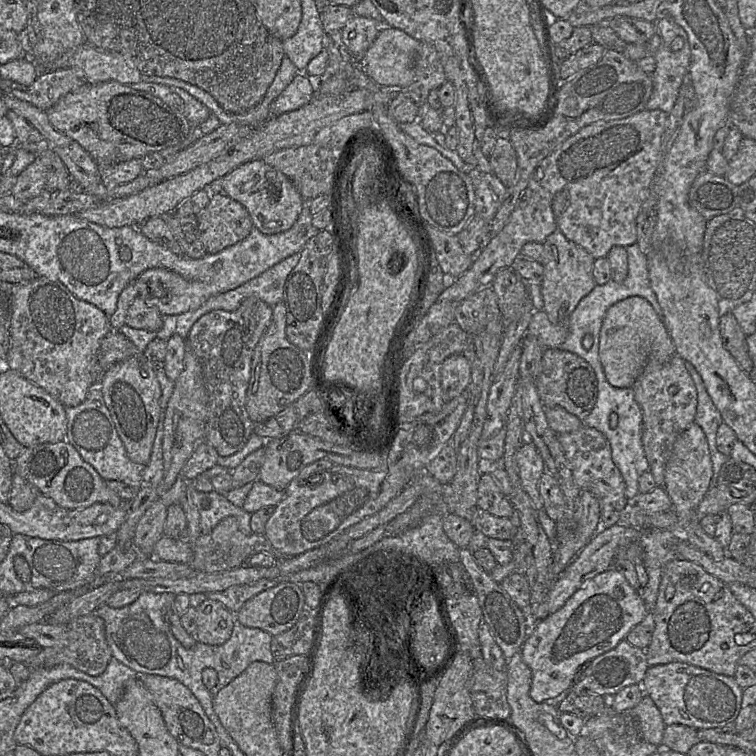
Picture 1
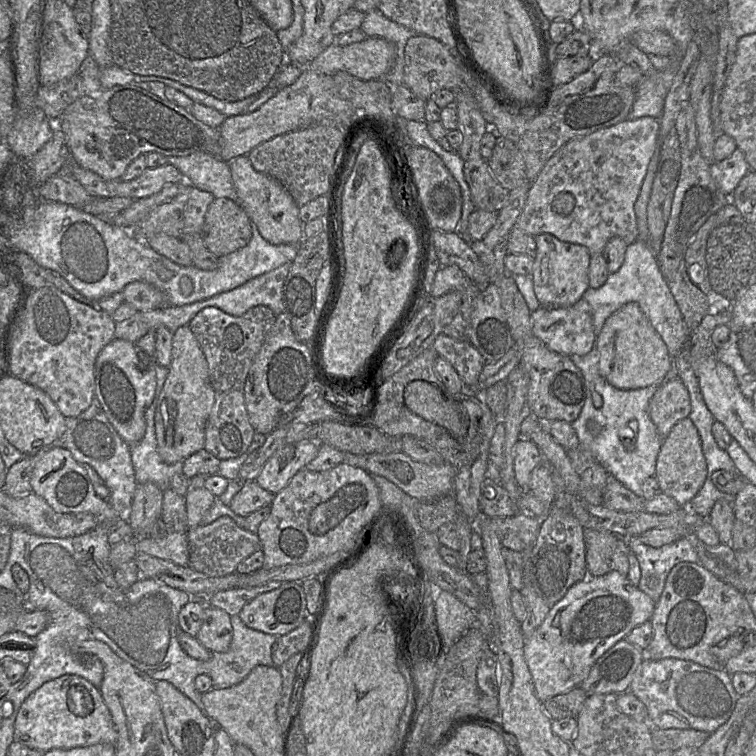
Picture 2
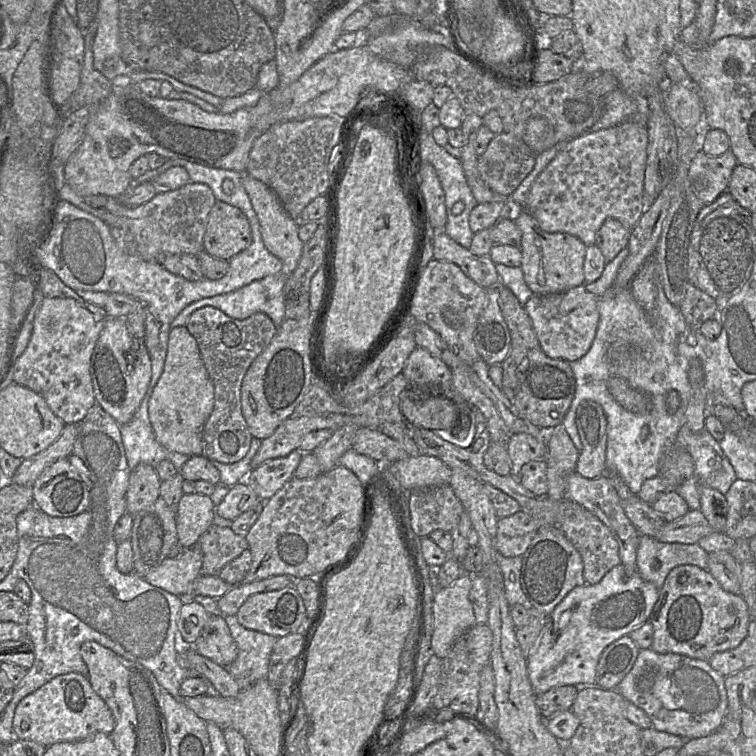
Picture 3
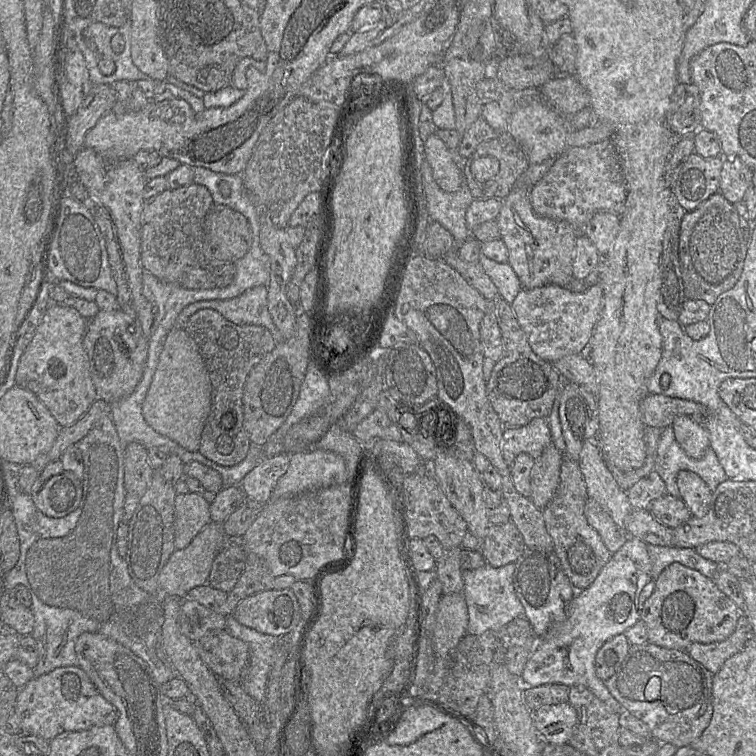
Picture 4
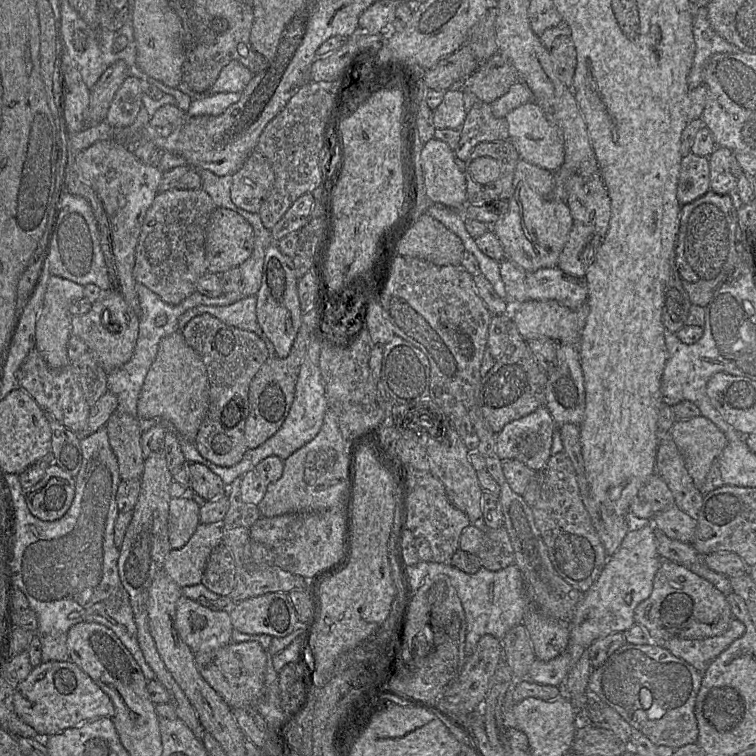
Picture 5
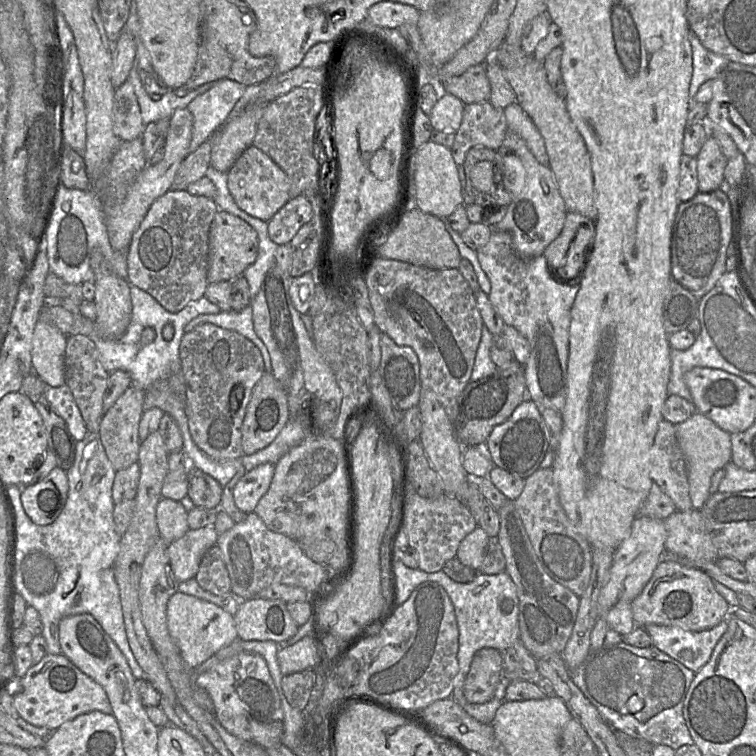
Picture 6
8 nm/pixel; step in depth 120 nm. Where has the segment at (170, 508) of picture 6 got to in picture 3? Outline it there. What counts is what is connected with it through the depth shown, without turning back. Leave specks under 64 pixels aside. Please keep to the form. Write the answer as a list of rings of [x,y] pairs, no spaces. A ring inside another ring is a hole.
[[[183,494],[176,509],[179,545],[184,549],[195,546],[200,536],[213,525],[214,514],[210,496]]]

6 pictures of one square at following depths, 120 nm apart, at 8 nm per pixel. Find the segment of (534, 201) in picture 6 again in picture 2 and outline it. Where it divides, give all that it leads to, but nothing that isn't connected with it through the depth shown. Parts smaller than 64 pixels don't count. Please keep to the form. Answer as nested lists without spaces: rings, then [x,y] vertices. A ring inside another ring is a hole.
[[[543,233],[534,236],[536,254],[531,274],[534,293],[544,307],[568,307],[580,299],[589,288],[589,266],[591,254],[587,247],[561,241],[555,236]]]

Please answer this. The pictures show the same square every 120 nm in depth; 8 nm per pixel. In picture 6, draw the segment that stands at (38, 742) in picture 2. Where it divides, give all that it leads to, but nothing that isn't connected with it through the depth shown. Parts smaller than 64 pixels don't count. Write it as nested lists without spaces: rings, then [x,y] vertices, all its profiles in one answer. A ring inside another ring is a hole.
[[[62,653],[58,655],[46,654],[21,679],[18,679],[17,682],[11,682],[11,685],[15,686],[12,690],[14,708],[23,720],[36,727],[55,731],[67,721],[88,712],[100,711],[104,714],[112,714],[112,707],[103,687],[83,673]]]

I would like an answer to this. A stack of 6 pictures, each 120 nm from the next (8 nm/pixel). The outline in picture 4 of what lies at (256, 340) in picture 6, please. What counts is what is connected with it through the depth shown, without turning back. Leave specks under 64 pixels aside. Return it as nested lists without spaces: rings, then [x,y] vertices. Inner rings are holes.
[[[258,286],[232,299],[194,302],[178,314],[174,328],[185,329],[189,318],[194,313],[202,309],[213,309],[235,325],[256,325],[266,328],[271,333],[276,346],[287,340],[284,340],[273,323],[267,307],[267,293],[266,286]]]

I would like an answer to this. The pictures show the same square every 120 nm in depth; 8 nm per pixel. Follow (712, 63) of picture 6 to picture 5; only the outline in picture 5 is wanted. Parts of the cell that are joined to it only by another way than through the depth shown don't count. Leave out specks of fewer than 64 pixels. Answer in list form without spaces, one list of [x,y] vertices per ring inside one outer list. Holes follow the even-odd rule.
[[[706,6],[693,9],[693,37],[695,54],[687,79],[689,89],[696,88],[703,83],[702,70],[708,58],[717,53],[742,52],[711,27]]]

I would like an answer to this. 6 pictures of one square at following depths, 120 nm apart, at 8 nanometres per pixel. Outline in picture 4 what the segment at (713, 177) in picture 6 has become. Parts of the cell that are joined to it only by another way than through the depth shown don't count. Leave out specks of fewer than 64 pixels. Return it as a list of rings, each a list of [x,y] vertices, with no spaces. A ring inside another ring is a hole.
[[[725,157],[719,180],[719,192],[732,204],[741,204],[746,190],[752,186],[753,169],[738,157]]]

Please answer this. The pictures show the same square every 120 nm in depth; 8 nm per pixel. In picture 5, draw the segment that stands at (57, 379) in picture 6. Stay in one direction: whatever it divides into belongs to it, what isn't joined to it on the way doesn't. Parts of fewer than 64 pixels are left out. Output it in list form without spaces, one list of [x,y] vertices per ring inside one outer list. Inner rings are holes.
[[[51,275],[44,297],[43,307],[36,321],[35,348],[42,355],[47,364],[54,369],[62,368],[69,364],[68,340],[70,338],[70,305],[84,297],[84,286],[71,280]]]

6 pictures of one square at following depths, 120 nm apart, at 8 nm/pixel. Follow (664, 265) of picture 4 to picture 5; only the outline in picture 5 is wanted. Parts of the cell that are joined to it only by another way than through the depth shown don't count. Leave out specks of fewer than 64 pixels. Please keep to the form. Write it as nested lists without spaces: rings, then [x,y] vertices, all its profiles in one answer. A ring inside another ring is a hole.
[[[675,258],[675,267],[672,269],[670,273],[670,276],[665,288],[665,300],[664,300],[664,305],[662,309],[662,320],[663,320],[665,328],[672,333],[676,333],[683,326],[685,326],[686,325],[685,321],[688,317],[691,306],[692,306],[692,303],[689,299],[688,293],[684,289],[681,277],[676,268],[676,258]]]

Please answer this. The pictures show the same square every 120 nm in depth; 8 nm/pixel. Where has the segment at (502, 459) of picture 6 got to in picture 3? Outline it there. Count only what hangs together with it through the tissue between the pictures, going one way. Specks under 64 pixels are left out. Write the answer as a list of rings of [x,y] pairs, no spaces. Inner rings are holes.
[[[511,434],[506,441],[506,447],[511,460],[510,475],[518,477],[524,464],[544,459],[546,456],[546,443],[530,434]]]

